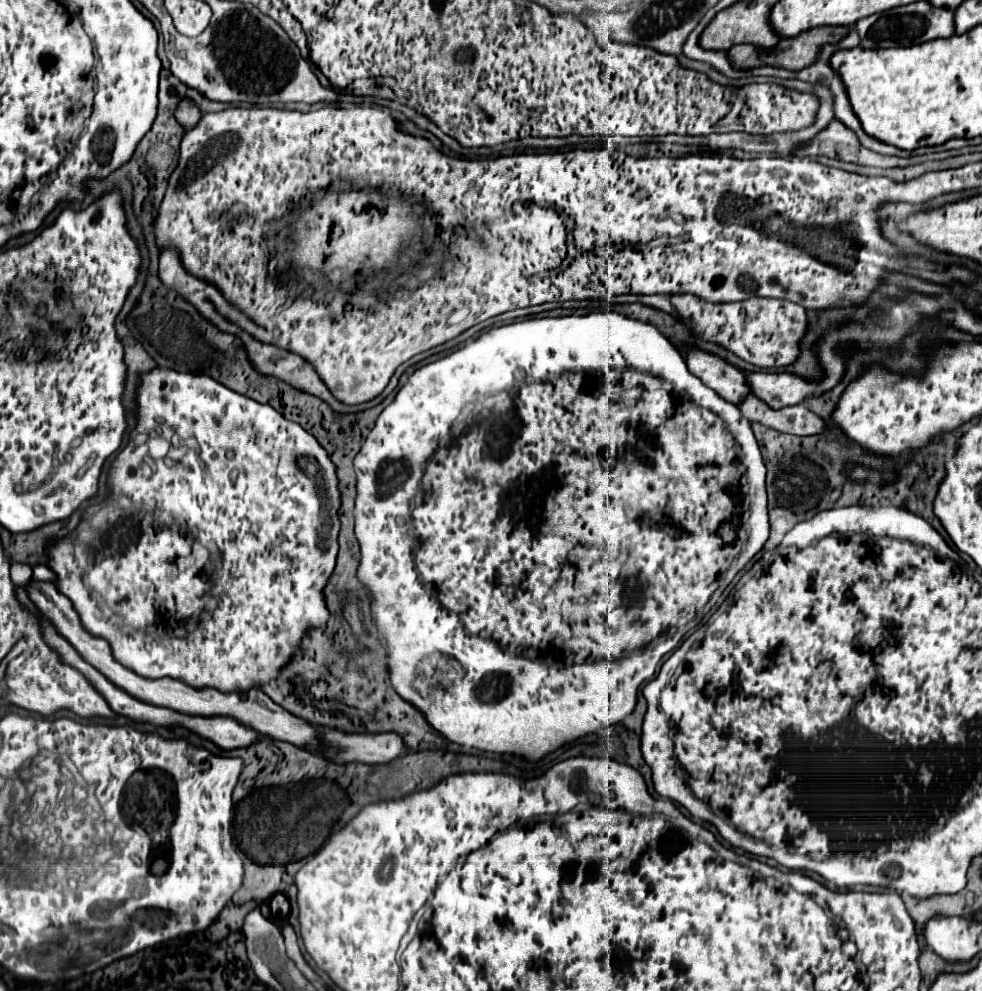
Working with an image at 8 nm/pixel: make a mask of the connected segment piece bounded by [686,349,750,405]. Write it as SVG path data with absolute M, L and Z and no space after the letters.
M688 349L686 363L690 373L702 379L710 389L714 389L732 405L740 405L750 395L750 387L742 371L728 365L720 357L704 353L700 349Z

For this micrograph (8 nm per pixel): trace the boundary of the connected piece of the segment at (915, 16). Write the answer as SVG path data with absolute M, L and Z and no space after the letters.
M916 1L910 5L900 5L898 9L888 9L886 13L874 13L864 17L854 25L860 37L860 47L864 49L886 49L886 47L910 47L920 45L940 37L954 35L954 13L950 9L932 7L928 1Z

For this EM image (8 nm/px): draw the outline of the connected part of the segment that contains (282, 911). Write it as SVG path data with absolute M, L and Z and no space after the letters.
M276 893L272 899L270 899L270 913L274 917L286 917L290 911L290 905L288 905L288 899L282 895L282 893Z

